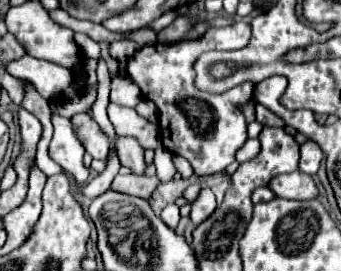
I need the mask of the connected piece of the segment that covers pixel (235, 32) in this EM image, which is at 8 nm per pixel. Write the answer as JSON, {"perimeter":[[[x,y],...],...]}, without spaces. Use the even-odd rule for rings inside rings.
{"perimeter":[[[234,23],[232,27],[208,29],[196,41],[178,41],[172,45],[154,43],[136,51],[128,61],[128,75],[138,83],[142,95],[156,103],[158,121],[162,131],[162,143],[170,153],[182,155],[194,169],[196,175],[214,175],[222,173],[230,163],[234,163],[236,151],[244,145],[246,121],[238,105],[252,99],[254,85],[244,81],[230,91],[220,95],[200,91],[194,85],[196,59],[206,51],[234,51],[242,49],[250,41],[250,25]]]}

